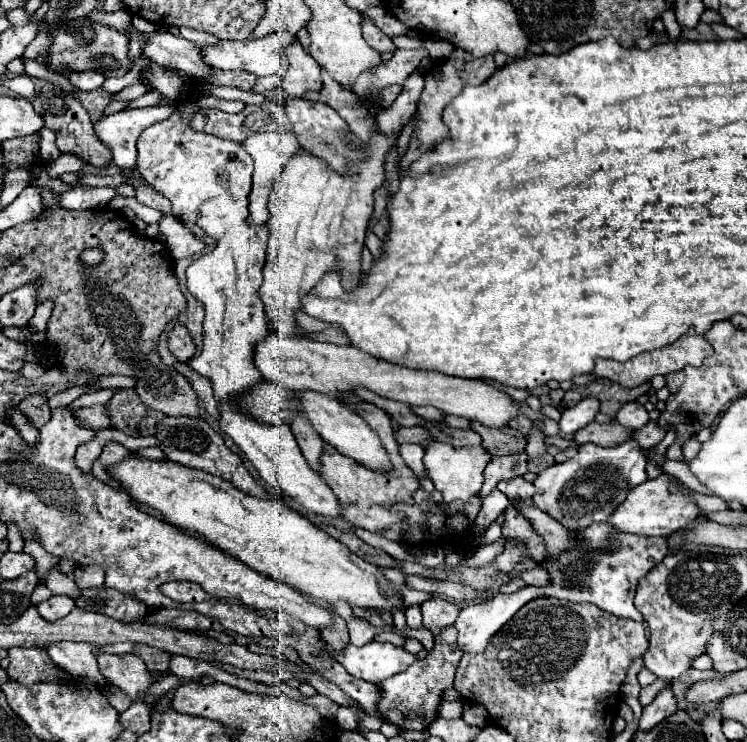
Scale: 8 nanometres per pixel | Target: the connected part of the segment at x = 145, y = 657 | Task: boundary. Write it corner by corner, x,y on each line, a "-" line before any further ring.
137,644
135,654
147,664
149,670
159,670
159,672
167,672
169,670
169,660
173,656
169,652
161,652
161,650
155,650
155,648
145,646
145,644

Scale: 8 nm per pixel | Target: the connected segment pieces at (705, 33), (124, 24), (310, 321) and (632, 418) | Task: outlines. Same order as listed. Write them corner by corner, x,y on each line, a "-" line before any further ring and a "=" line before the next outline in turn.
697,24
697,28
683,28
681,38
685,38
685,40
717,40
711,26
707,26
707,24
=
95,10
93,14
89,14
89,18
97,20
97,22
103,22
107,26
113,26
119,32
125,32
125,34
129,34
129,28
131,28
131,14
127,10
119,10
119,12
111,12
111,14
=
299,310
295,314
295,318
297,320
297,324
303,328
306,331
309,332
321,332
324,329
330,328
330,327
336,327
339,328
336,324
328,324
323,321
320,321
318,319
315,319
303,311
=
627,402
627,404
623,404
623,406
619,408
615,420
617,420
621,426
625,426
625,428
637,430
637,428
641,428
641,426
645,426
645,424
649,422
649,414
647,414
647,410
645,410
641,404
637,404
637,402

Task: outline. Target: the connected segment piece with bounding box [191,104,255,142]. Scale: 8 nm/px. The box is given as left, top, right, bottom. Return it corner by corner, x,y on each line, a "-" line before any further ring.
251,104
245,106
245,110
241,110
239,114
227,114
221,110
199,110
191,120
191,128
195,132
205,132
233,142
243,142
251,134
251,130
243,126
243,120
253,110
255,106

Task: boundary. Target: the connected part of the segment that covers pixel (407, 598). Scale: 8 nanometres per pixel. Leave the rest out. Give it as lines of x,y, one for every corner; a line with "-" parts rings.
405,586
401,588
401,593
404,598
405,607
421,604
432,597
432,594
417,590
411,590

